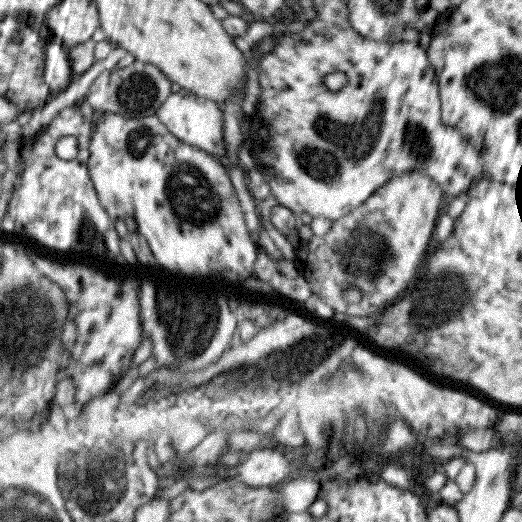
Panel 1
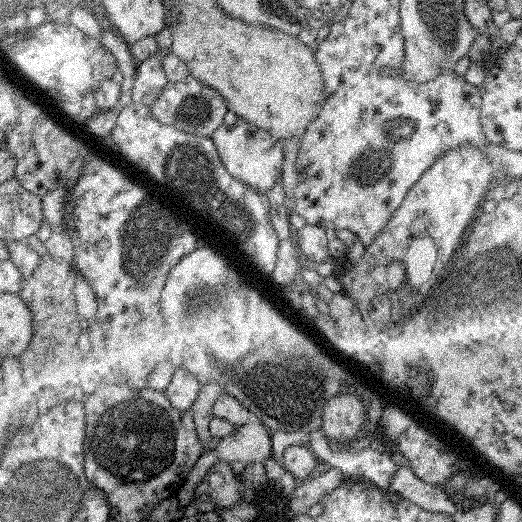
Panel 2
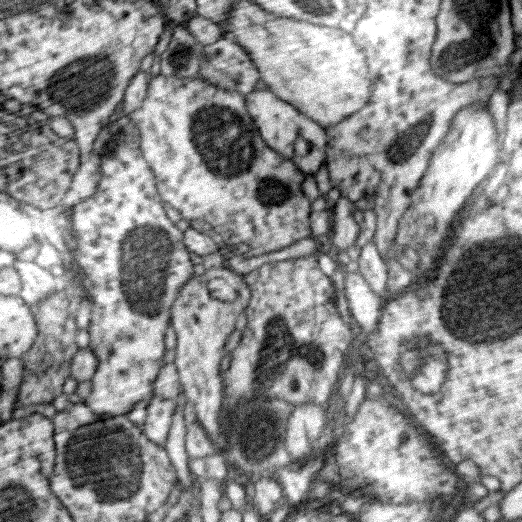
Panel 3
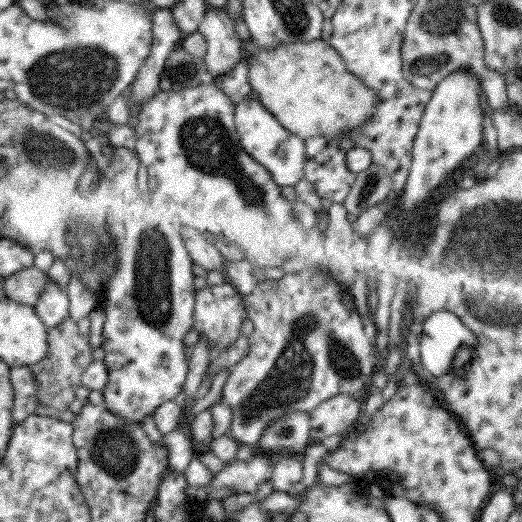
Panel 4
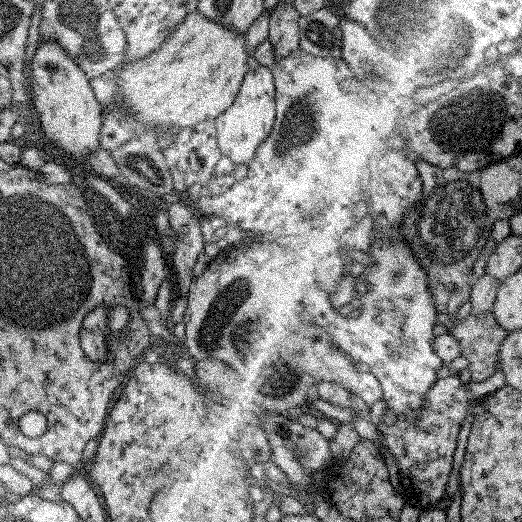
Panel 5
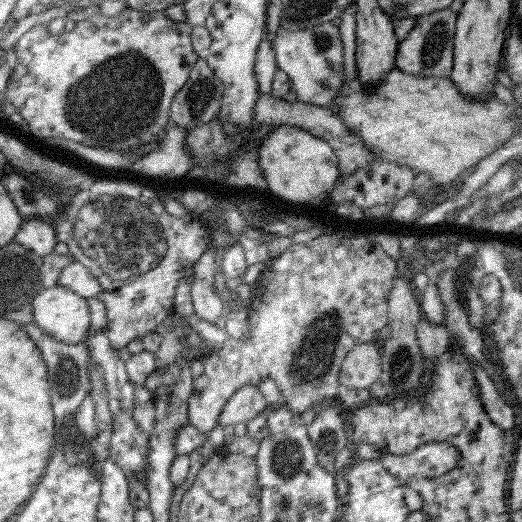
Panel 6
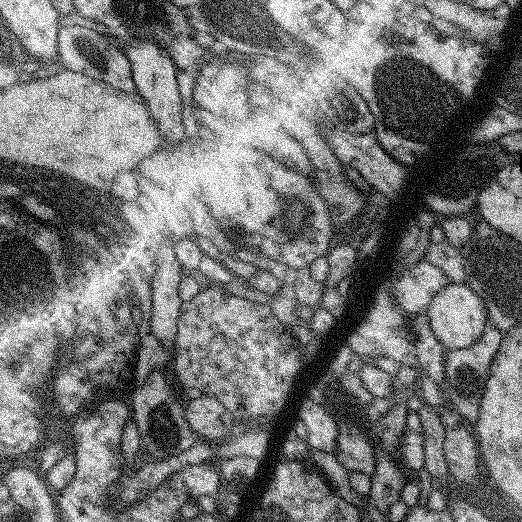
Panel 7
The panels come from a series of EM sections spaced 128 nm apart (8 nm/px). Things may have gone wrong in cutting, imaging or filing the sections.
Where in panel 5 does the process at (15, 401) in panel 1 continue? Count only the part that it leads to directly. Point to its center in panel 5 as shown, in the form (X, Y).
(480, 337)

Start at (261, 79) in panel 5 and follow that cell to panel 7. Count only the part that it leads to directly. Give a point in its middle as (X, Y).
(242, 188)

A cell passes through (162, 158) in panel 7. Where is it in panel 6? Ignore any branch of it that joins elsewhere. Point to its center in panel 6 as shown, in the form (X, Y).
(353, 155)

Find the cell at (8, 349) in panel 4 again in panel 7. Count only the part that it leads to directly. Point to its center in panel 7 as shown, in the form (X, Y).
(459, 315)

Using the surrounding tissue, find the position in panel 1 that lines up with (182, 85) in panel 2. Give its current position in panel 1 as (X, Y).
(129, 65)

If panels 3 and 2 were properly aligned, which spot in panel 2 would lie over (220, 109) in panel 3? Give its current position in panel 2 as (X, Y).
(190, 141)

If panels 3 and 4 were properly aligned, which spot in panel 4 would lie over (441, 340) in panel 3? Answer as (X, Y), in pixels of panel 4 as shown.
(460, 324)

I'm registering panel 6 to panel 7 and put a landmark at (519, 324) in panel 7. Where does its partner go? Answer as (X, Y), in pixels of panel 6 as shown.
(14, 321)

